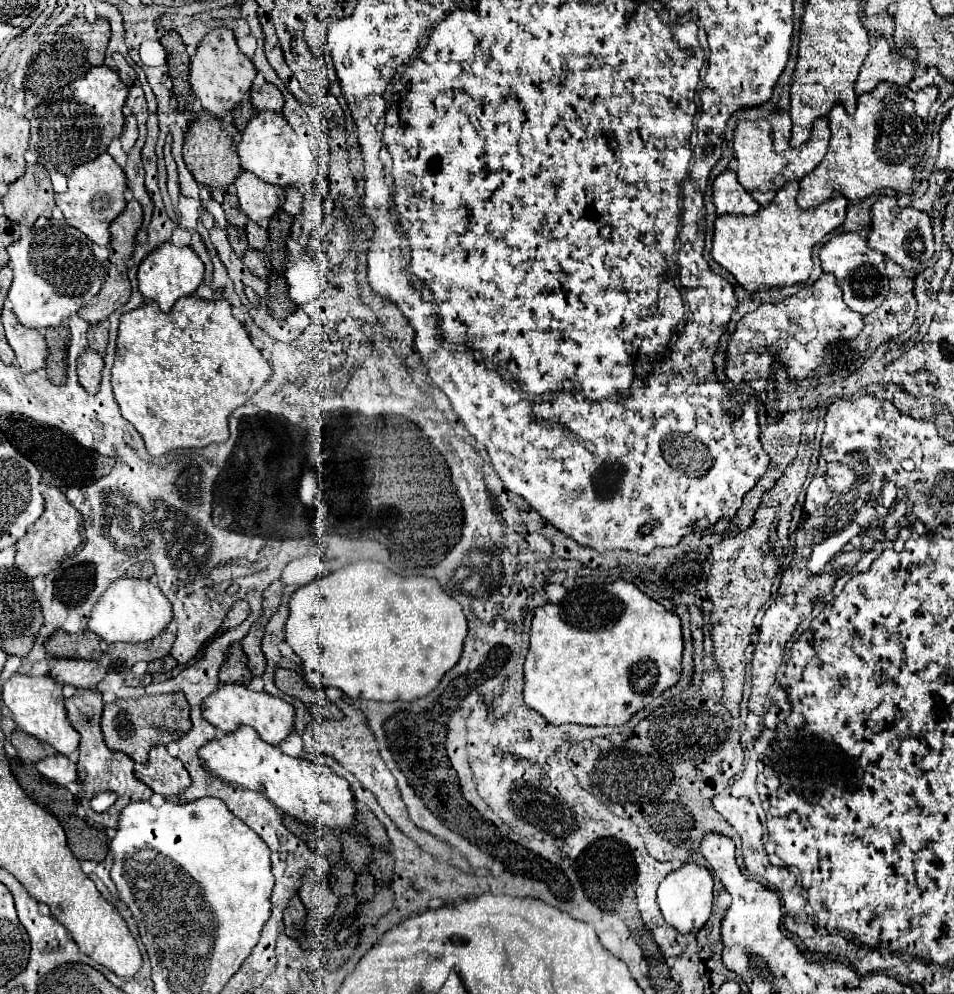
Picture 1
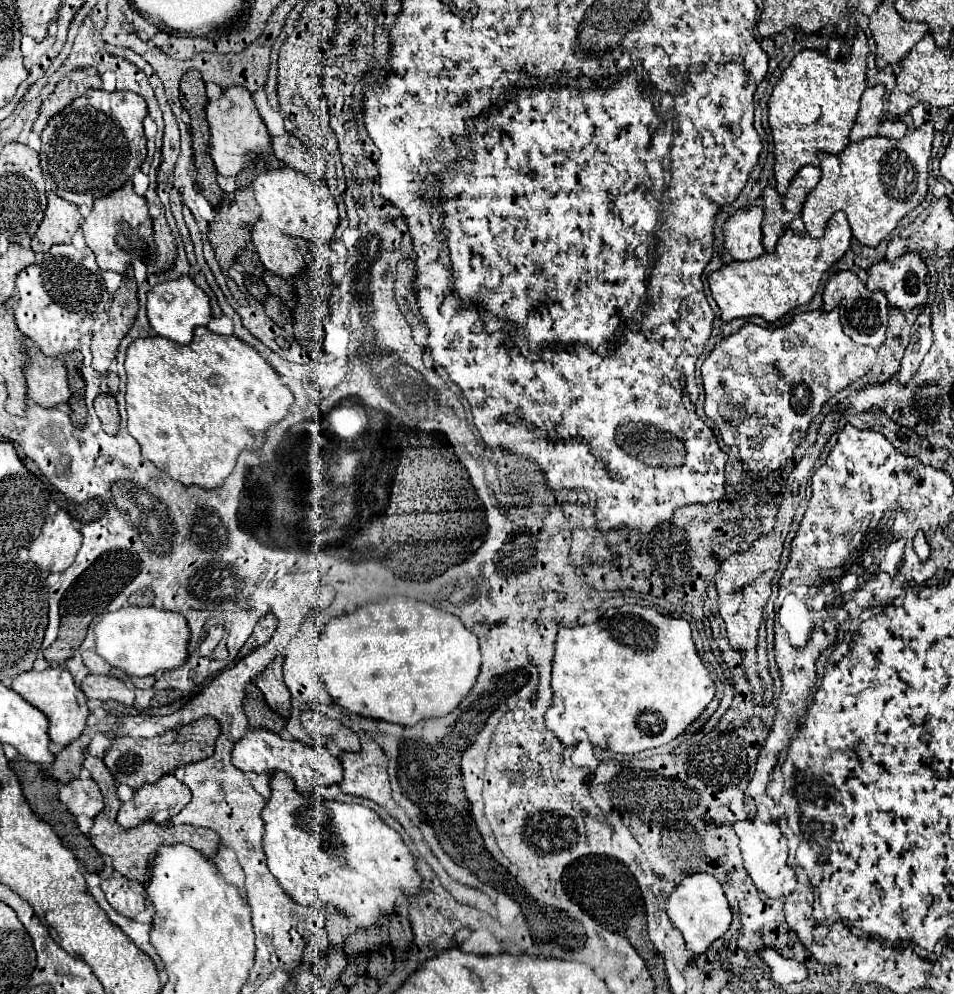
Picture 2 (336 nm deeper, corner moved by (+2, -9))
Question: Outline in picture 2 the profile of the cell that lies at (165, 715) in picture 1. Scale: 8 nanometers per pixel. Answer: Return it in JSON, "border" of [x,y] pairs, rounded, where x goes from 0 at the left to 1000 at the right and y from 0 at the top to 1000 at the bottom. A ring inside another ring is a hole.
{"border":[[[215,719],[209,725],[202,725],[181,735],[173,735],[171,739],[165,739],[160,743],[150,743],[150,741],[139,743],[135,739],[121,741],[118,749],[110,756],[108,766],[125,788],[131,788],[139,796],[144,796],[148,790],[162,788],[169,780],[181,778],[188,770],[221,762],[227,739],[230,739],[230,727],[223,721]]]}

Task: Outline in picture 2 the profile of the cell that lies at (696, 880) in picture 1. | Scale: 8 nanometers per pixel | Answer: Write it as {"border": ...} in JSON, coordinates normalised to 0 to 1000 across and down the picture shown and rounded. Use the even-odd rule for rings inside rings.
{"border":[[[741,878],[720,880],[720,884],[716,884],[701,900],[701,904],[697,908],[697,919],[699,919],[701,927],[716,939],[720,955],[731,961],[739,959],[741,953],[749,945],[758,943],[766,931],[766,914],[762,910],[758,894],[752,888],[752,884]]]}

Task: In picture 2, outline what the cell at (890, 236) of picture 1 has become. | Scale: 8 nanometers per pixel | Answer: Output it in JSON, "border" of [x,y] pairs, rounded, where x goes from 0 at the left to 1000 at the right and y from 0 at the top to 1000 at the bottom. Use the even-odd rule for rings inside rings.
{"border":[[[949,255],[938,263],[923,263],[909,273],[909,289],[926,291],[932,307],[942,311],[957,311],[972,303],[974,273],[968,261],[959,255]]]}

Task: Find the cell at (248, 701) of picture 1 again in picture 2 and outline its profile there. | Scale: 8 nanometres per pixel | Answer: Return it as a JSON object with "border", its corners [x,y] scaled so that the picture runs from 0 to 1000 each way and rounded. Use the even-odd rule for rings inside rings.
{"border":[[[276,731],[261,733],[244,749],[242,766],[253,776],[267,776],[267,778],[280,778],[280,780],[284,780],[284,776],[288,776],[288,774],[299,776],[309,786],[311,796],[316,796],[316,798],[328,798],[328,794],[332,794],[332,792],[349,790],[360,784],[360,774],[357,774],[355,762],[347,760],[341,752],[324,752],[324,749],[318,749],[316,745],[303,745]]]}

